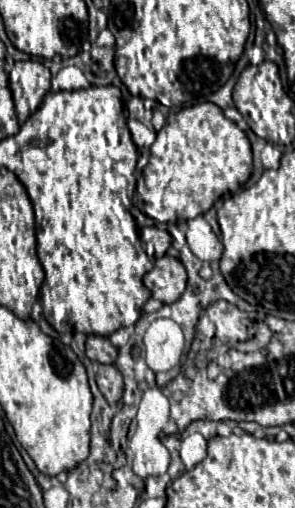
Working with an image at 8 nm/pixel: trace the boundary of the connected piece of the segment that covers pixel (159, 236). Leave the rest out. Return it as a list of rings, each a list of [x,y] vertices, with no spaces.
[[[156,226],[144,227],[140,230],[142,245],[147,255],[153,260],[168,255],[172,238],[167,231],[158,229]]]

